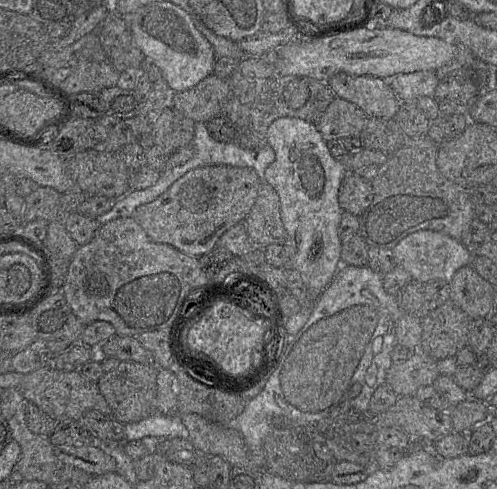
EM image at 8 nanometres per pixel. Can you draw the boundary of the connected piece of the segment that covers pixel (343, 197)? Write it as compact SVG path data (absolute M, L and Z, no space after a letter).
M348 171L338 192L338 203L342 211L360 217L373 201L371 182Z

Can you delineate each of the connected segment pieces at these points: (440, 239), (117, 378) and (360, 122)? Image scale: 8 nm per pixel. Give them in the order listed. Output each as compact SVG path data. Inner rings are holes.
M419 230L409 234L392 249L392 253L397 266L408 272L412 281L423 285L431 281L449 283L458 269L470 265L475 255L461 242L432 230Z
M120 361L114 370L103 374L97 386L109 404L115 420L127 424L140 421L155 412L158 369L162 368L154 364Z
M335 97L321 117L317 129L326 142L359 138L367 121L368 116L360 107Z

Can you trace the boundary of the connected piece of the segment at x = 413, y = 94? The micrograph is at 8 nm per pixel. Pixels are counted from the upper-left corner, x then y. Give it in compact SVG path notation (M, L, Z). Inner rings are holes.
M436 71L401 73L388 80L401 102L415 102L422 96L433 97L439 83Z

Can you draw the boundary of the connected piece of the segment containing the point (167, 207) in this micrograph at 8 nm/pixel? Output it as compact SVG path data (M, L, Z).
M201 166L188 171L154 201L137 207L132 218L153 242L168 244L198 258L215 249L227 230L245 220L258 196L260 184L252 168Z

